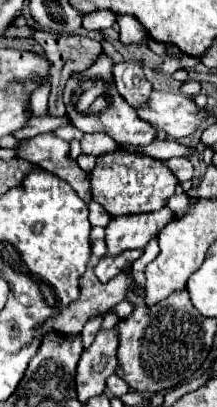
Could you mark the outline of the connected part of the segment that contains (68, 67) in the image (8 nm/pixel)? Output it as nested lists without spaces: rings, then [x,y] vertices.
[[[34,32],[34,38],[44,48],[52,62],[52,90],[48,100],[50,116],[64,116],[66,106],[62,102],[62,90],[76,70],[86,70],[100,56],[102,46],[88,36],[80,34],[54,34],[54,32]]]

